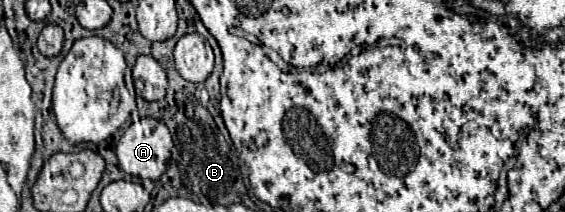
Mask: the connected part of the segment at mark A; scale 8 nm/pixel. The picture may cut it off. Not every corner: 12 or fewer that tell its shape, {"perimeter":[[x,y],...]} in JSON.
{"perimeter":[[141,119],[117,141],[119,165],[157,181],[173,147],[161,121]]}

